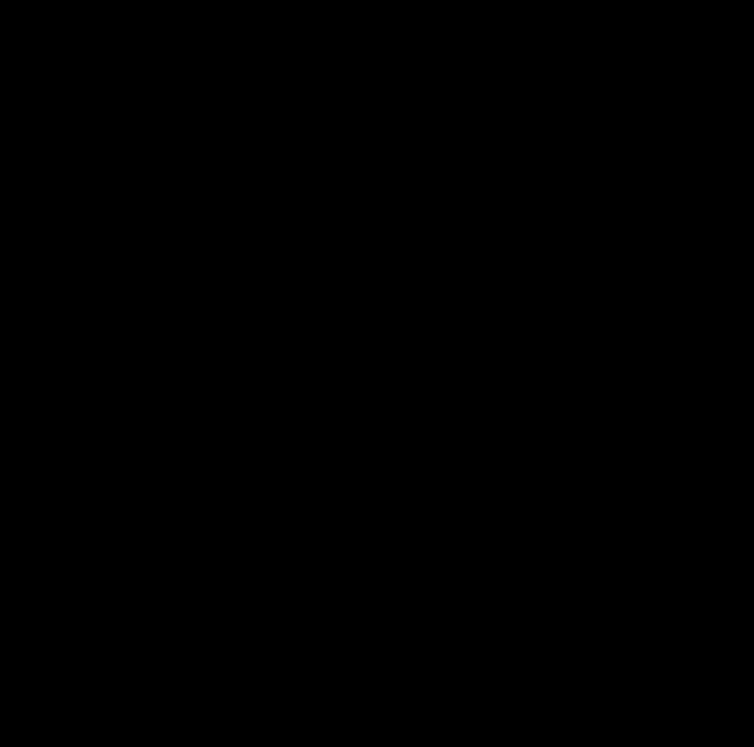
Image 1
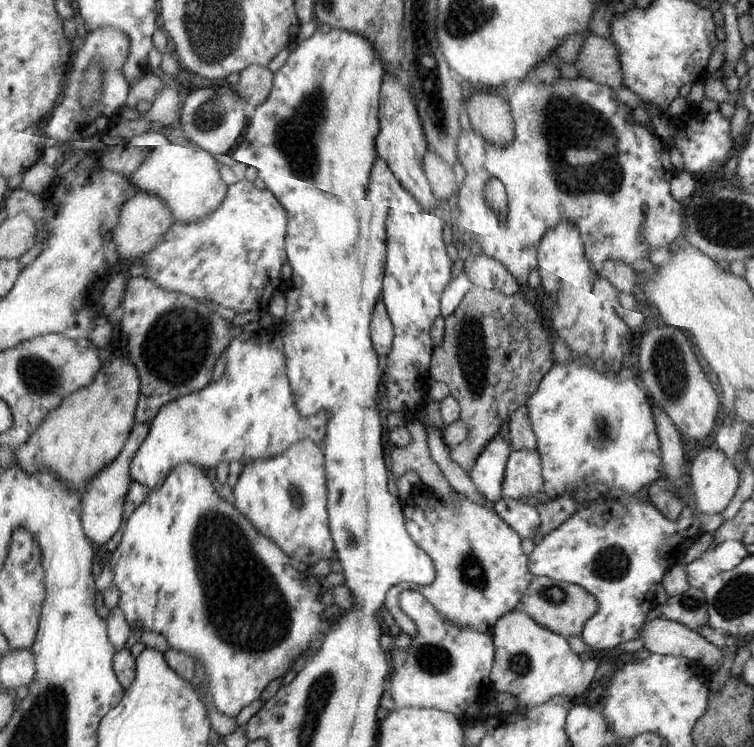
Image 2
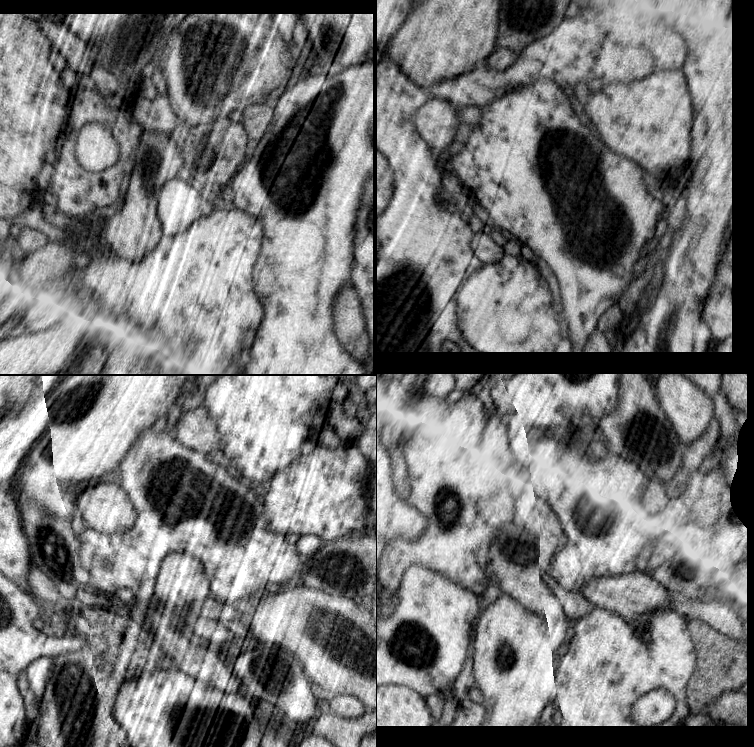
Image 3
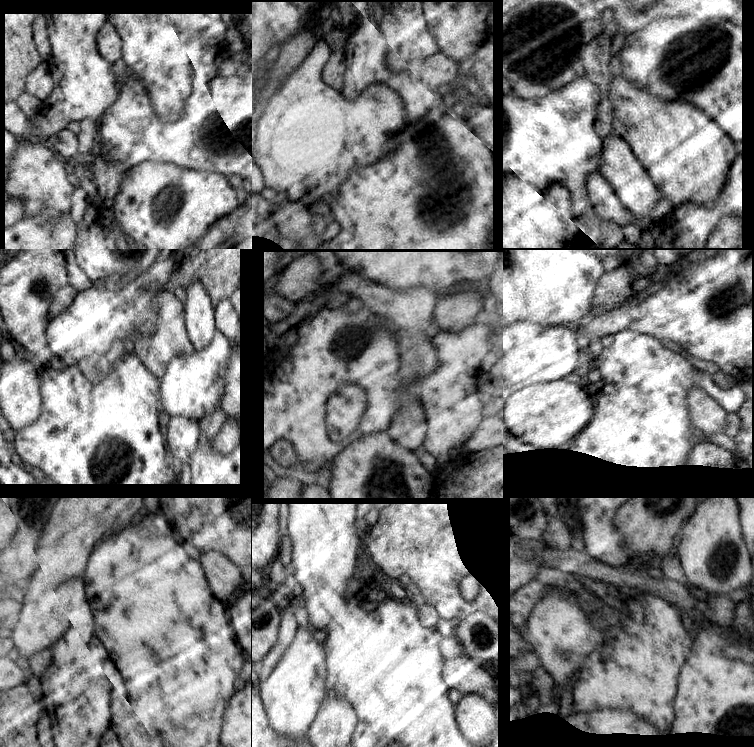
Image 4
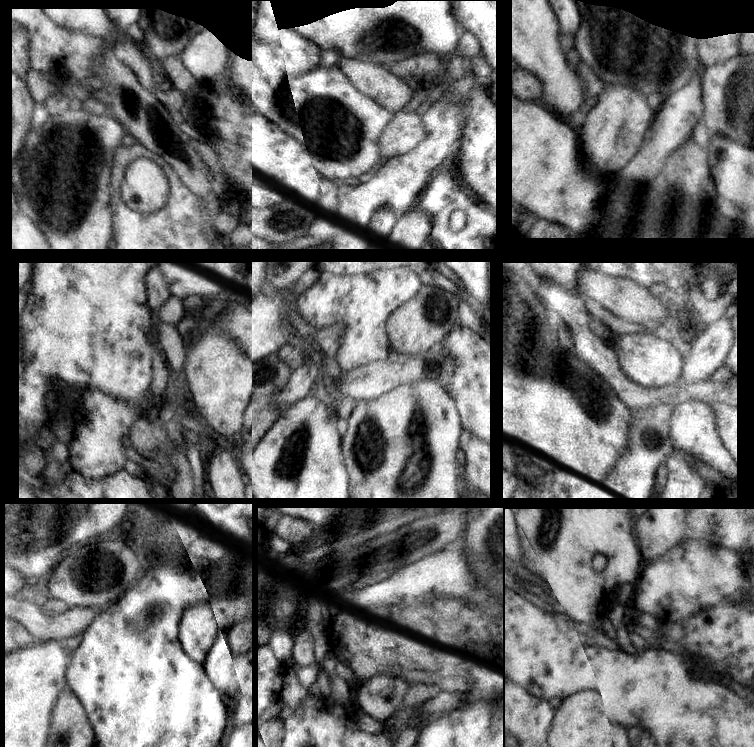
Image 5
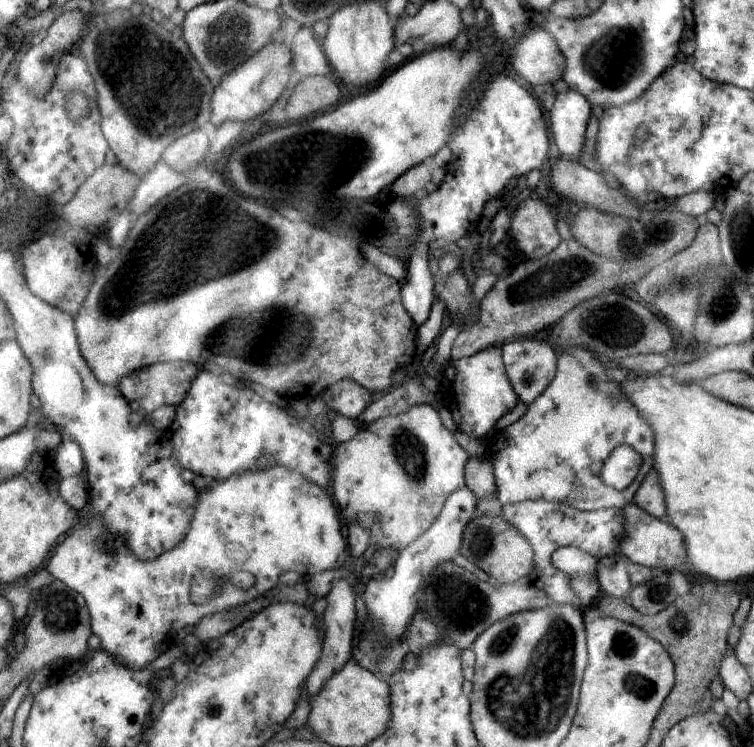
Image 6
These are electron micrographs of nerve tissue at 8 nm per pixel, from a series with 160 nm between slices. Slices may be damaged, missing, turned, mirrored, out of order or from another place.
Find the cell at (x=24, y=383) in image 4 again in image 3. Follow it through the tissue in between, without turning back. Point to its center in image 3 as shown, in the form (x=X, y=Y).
(x=687, y=407)

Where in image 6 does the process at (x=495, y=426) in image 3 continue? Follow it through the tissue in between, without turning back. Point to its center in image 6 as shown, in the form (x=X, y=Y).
(x=476, y=389)

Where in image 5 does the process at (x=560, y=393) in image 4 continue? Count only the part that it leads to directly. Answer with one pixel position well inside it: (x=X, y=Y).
(x=585, y=727)

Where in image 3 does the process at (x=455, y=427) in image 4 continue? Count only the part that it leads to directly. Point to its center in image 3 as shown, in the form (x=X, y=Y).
(x=190, y=510)

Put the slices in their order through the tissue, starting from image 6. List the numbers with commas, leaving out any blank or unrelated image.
6, 5, 3, 2, 4

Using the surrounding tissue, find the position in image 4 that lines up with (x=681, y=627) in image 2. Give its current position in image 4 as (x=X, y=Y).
(x=540, y=542)

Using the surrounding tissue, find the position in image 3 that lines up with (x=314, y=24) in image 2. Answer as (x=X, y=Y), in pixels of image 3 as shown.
(x=313, y=68)

